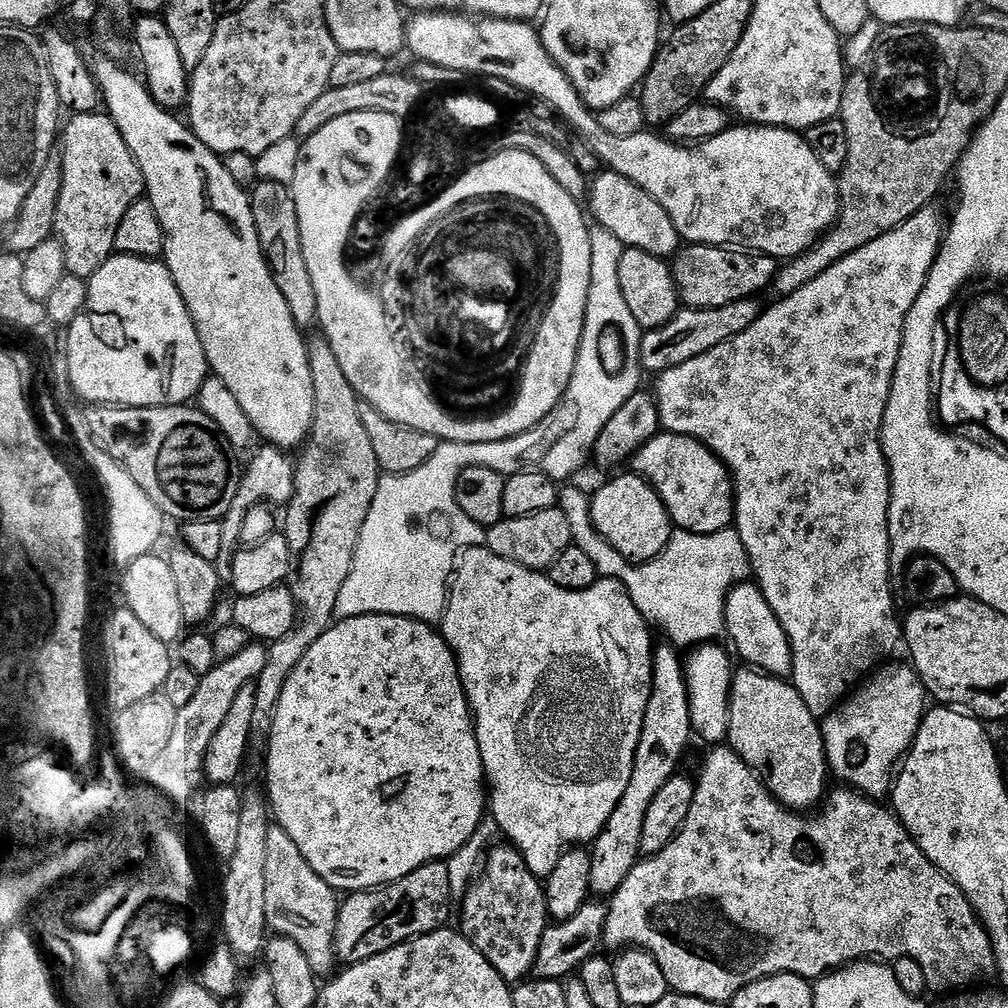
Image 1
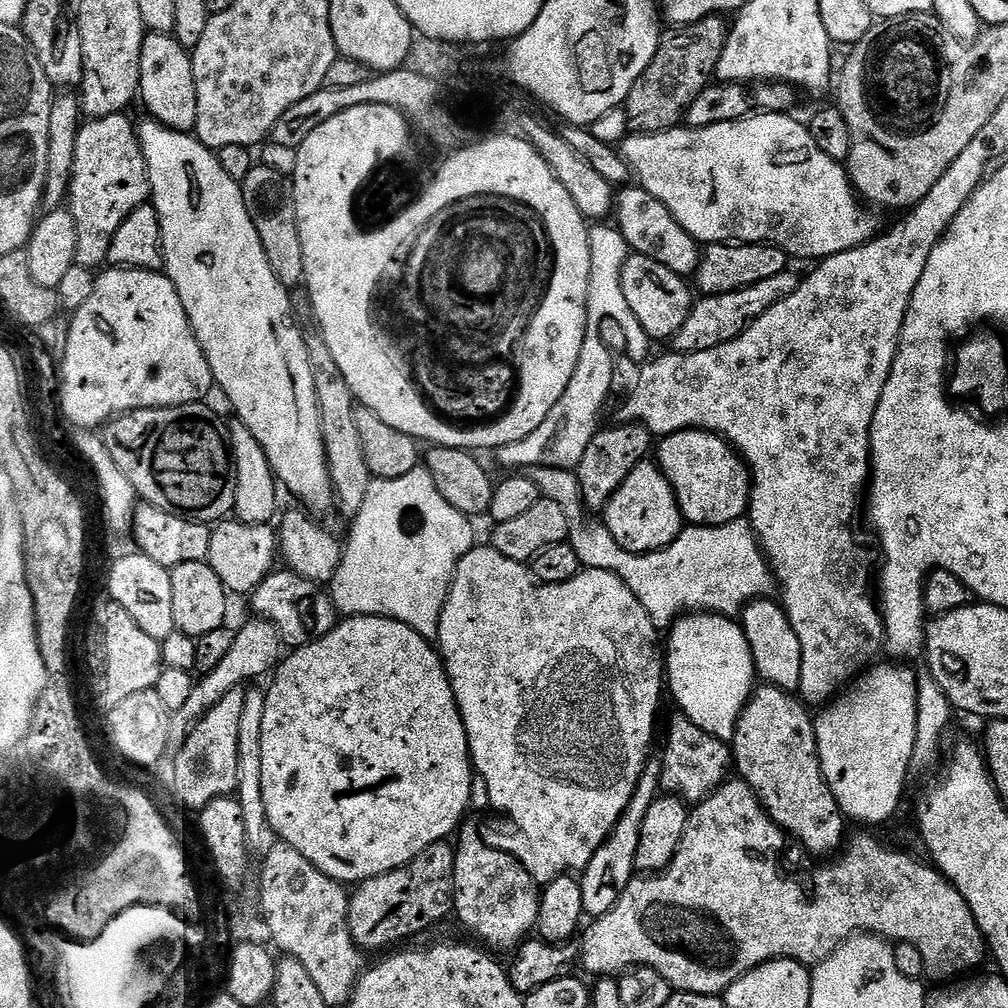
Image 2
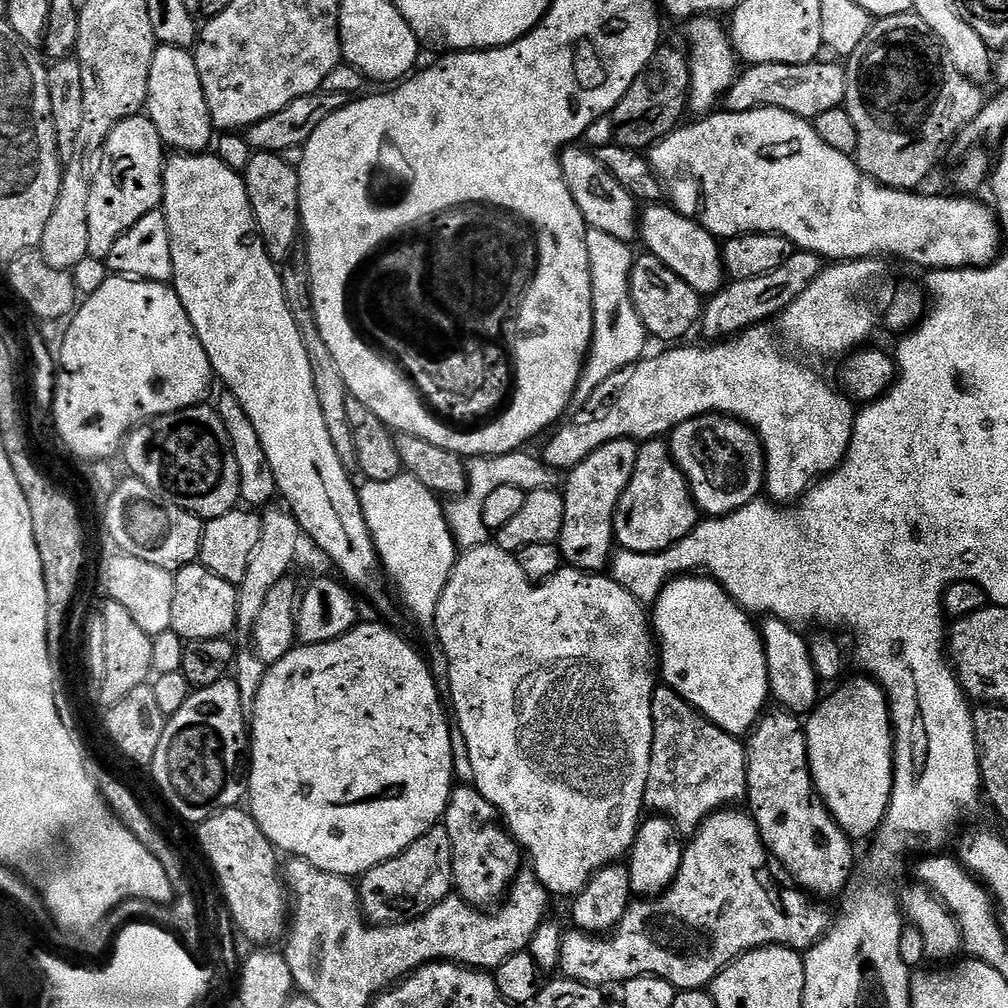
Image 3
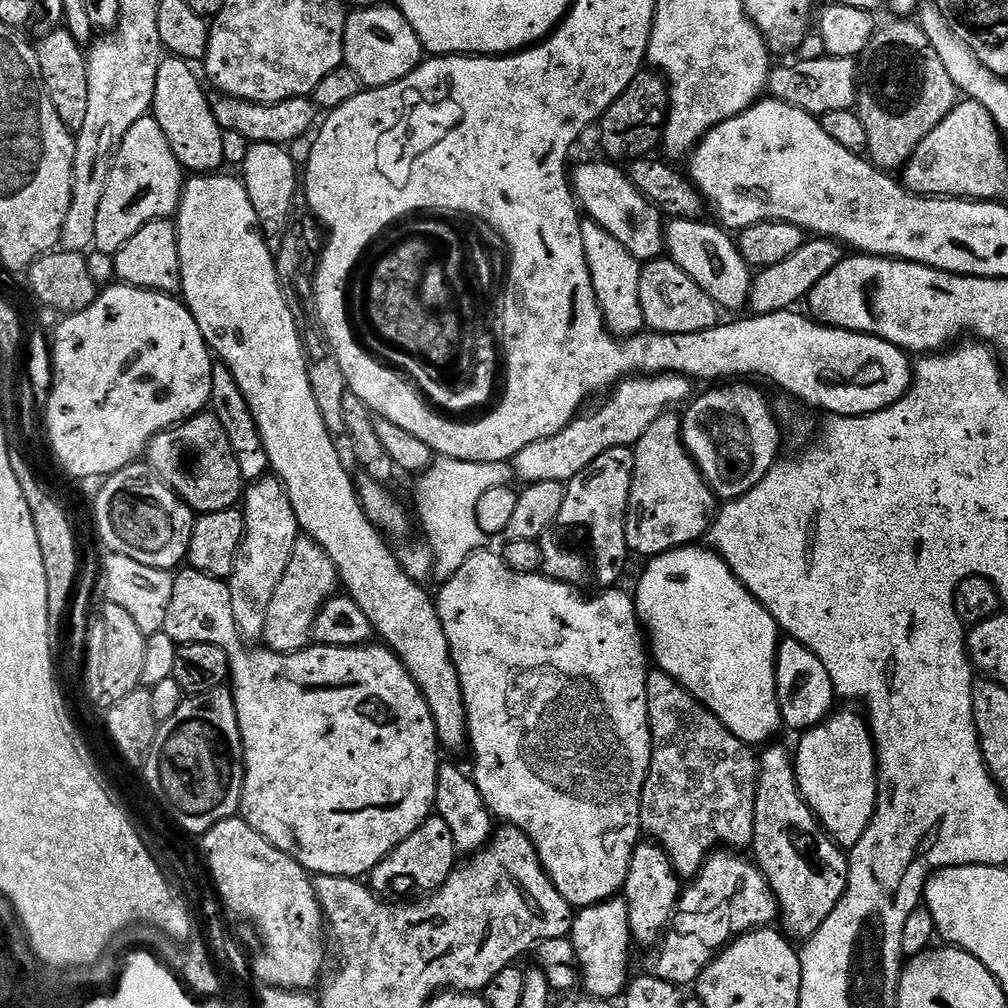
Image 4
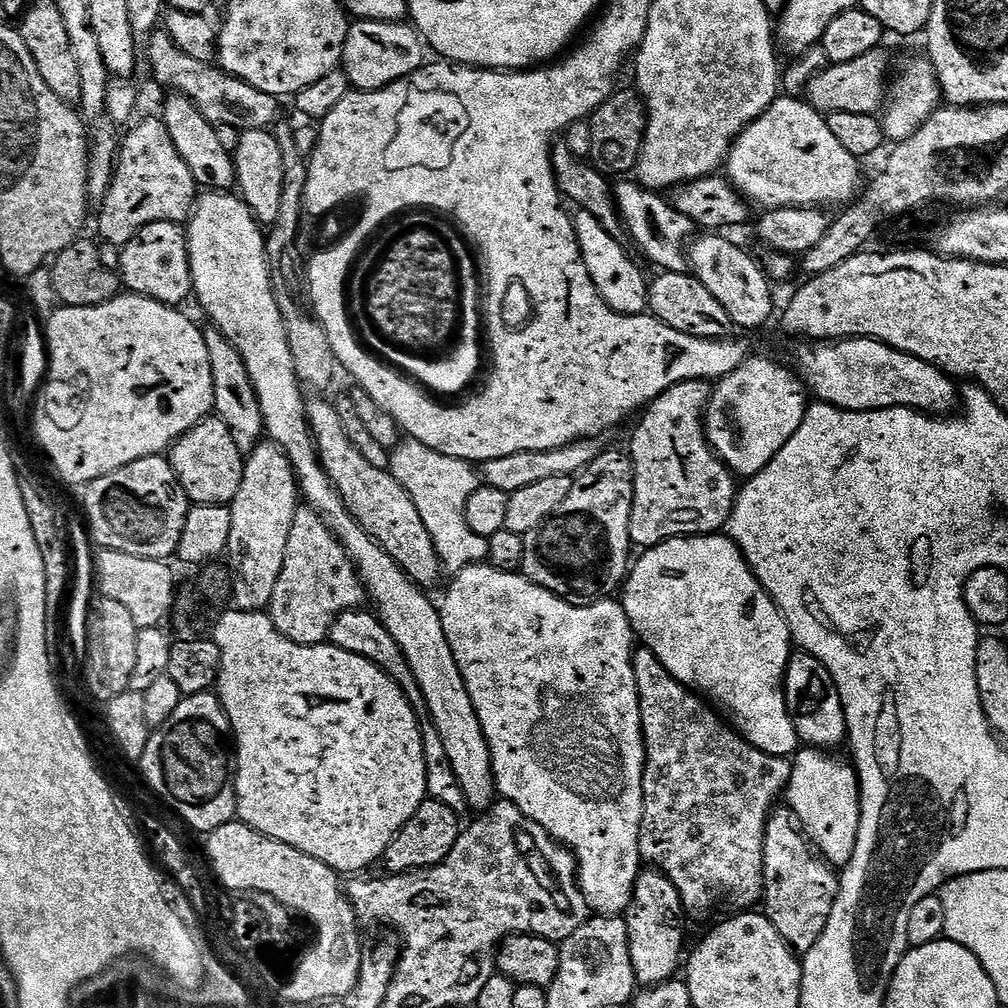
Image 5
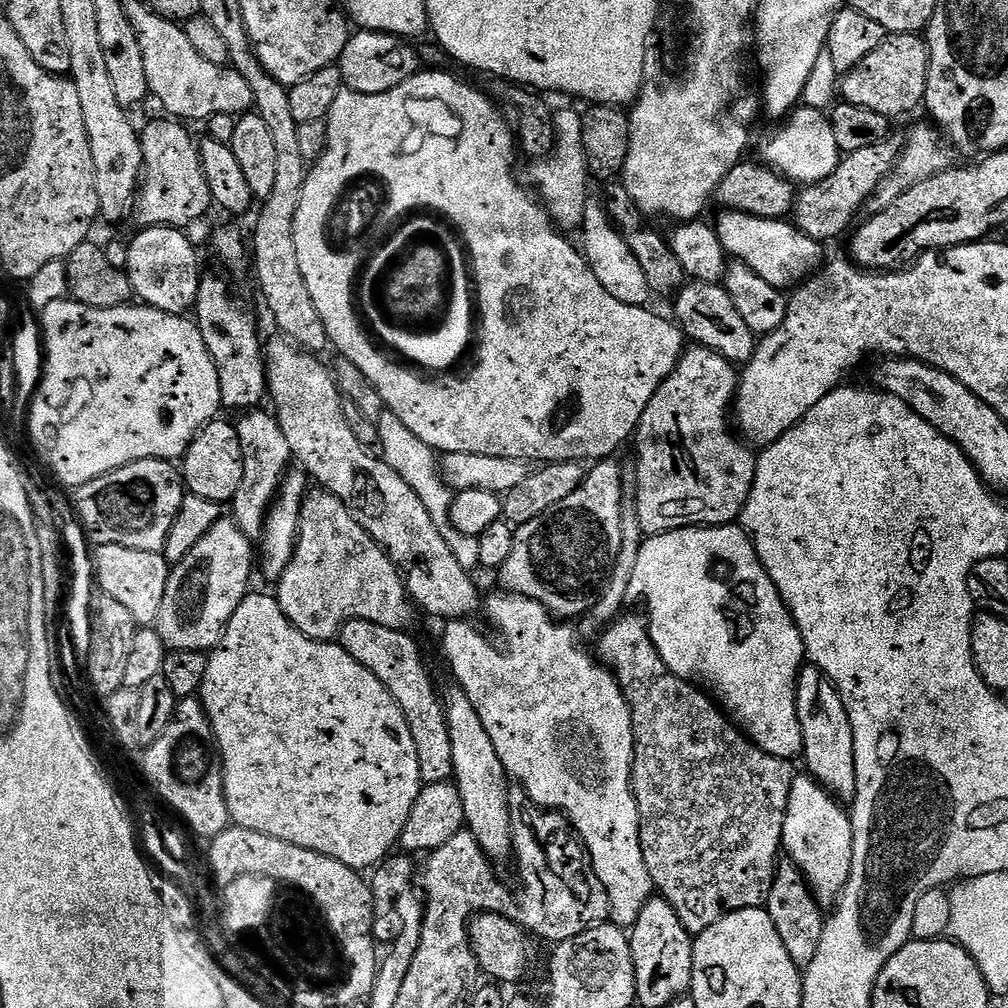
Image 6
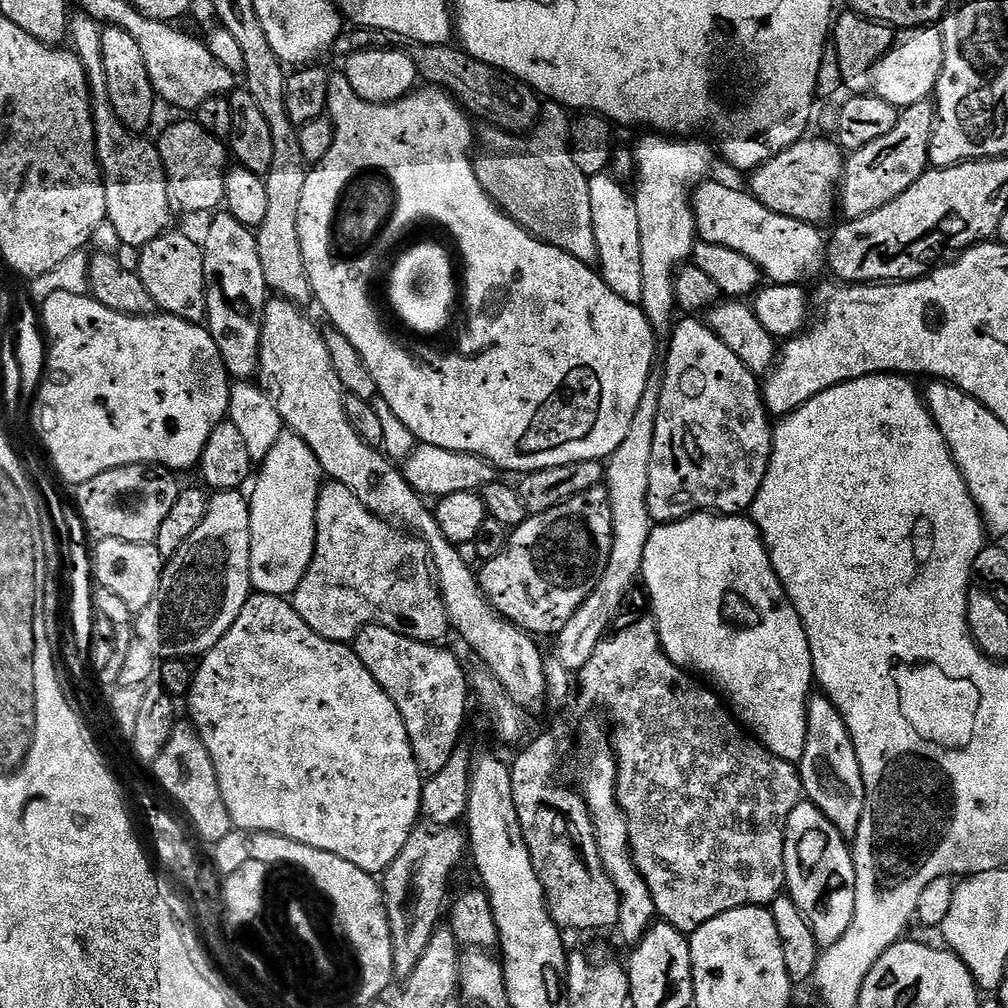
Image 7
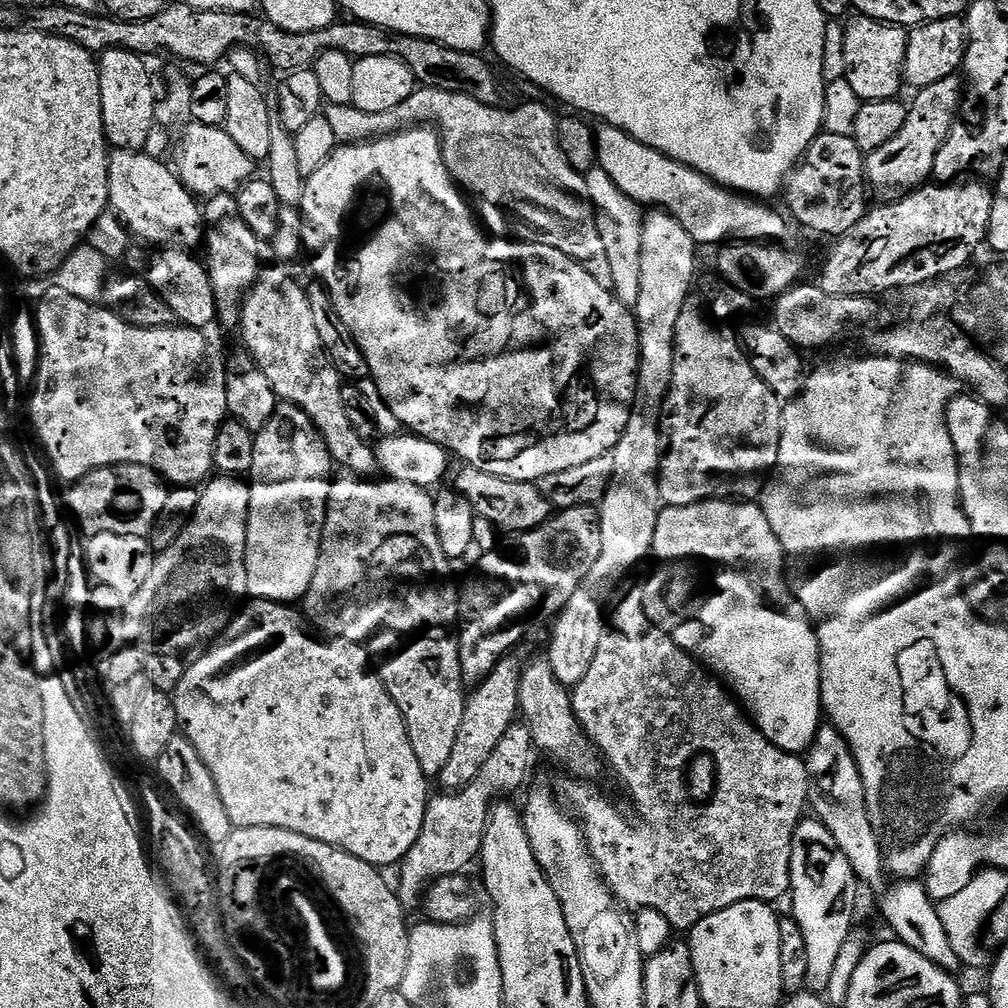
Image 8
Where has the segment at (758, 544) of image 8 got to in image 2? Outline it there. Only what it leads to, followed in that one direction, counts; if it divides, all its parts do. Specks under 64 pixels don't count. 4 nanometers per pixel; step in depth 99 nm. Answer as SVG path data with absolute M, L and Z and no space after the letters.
M694 612L681 615L667 636L666 688L676 699L680 707L677 709L706 734L731 742L740 712L752 697L758 680L744 629L735 619L727 616Z

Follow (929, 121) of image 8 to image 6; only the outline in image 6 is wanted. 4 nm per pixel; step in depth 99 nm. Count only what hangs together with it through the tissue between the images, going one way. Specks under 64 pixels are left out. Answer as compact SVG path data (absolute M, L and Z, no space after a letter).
M896 134L889 135L887 140L874 142L874 146L847 153L831 176L814 185L801 187L790 213L796 229L821 242L838 239L855 218L856 211L867 205L874 190L878 190L880 183L891 174L903 149L904 140Z

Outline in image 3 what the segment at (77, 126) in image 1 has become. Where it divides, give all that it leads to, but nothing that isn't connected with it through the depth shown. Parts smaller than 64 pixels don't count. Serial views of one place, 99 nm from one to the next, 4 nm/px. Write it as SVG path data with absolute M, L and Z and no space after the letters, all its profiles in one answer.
M137 114L118 122L104 143L100 154L98 172L90 186L90 202L86 219L90 226L90 250L88 254L107 261L114 242L138 218L157 211L164 202L164 166L166 145L158 134L154 122L146 114Z

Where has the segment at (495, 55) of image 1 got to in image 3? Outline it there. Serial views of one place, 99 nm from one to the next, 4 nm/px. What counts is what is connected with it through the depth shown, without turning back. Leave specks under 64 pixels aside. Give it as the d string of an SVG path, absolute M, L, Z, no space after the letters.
M752 108L749 112L726 112L723 110L713 111L705 115L697 124L685 123L683 126L671 132L664 140L659 140L650 149L652 168L660 179L663 191L670 201L671 207L675 208L680 215L696 220L712 236L721 241L729 240L735 236L744 236L748 232L769 232L779 234L786 238L793 249L801 252L813 252L816 256L828 262L839 262L841 260L866 260L869 258L893 258L897 256L908 264L917 264L923 270L935 270L938 268L987 268L993 260L1001 255L1000 235L1002 229L997 221L995 211L984 204L979 204L976 198L965 198L960 194L952 196L919 196L916 190L905 190L903 188L888 188L885 184L872 180L861 170L855 159L838 150L826 146L822 138L818 138L815 127L801 116L790 114L781 108Z

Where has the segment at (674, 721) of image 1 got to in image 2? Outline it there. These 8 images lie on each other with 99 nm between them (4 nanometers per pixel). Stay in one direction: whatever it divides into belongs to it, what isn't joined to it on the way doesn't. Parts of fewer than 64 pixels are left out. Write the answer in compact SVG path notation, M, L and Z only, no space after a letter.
M649 759L622 818L618 818L618 822L606 838L606 842L602 842L602 846L594 854L594 858L590 858L588 865L582 869L579 882L582 886L582 906L585 917L595 918L606 914L606 910L610 910L614 906L614 902L618 902L618 898L622 898L622 890L626 890L626 886L633 880L636 872L638 838L642 834L642 822L661 791L661 767L662 764L659 759Z

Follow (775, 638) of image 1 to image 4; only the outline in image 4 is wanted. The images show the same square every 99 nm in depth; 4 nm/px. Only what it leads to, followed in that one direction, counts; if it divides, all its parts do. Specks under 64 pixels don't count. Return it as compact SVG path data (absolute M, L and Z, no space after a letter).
M791 638L781 639L776 646L776 697L780 707L780 718L785 729L793 728L796 734L803 734L809 728L818 726L832 715L838 697L826 674L826 666L802 642Z

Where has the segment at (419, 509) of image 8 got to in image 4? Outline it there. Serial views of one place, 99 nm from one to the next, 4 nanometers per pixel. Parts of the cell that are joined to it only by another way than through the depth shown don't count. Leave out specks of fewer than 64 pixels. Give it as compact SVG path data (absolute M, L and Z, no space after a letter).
M297 540L290 554L290 566L286 566L286 574L282 574L278 590L274 590L270 610L266 610L263 643L273 652L300 652L309 647L314 622L324 603L337 595L339 584L340 576L326 550L322 550L322 546L318 546L313 540Z

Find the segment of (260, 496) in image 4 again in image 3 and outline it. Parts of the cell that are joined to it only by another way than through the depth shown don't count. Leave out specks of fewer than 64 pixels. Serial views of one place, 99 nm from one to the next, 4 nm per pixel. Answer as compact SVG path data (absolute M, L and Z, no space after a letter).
M269 507L263 513L262 538L250 558L246 578L242 578L242 582L236 589L234 640L240 649L236 654L234 679L238 686L238 694L242 694L242 706L245 710L250 710L254 706L254 698L258 698L258 686L262 686L262 678L266 671L262 658L258 658L258 654L252 649L252 631L258 622L258 614L262 611L262 606L266 606L266 598L270 595L270 590L274 590L274 586L278 586L278 582L291 573L288 571L296 560L296 551L300 548L300 540L302 541L302 533L292 513L283 507L280 507L281 509L276 507Z

